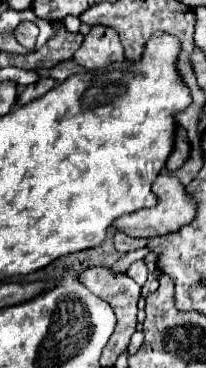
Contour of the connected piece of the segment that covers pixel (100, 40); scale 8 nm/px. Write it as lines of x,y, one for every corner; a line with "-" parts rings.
92,26
90,34
84,36
82,46
76,50
74,60
86,70
104,70
108,64
124,60
124,48
112,28

